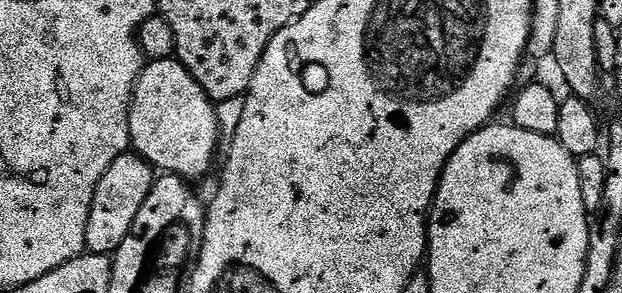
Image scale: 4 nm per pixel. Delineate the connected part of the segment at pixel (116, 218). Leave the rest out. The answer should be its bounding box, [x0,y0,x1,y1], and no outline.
[86,152,156,255]

